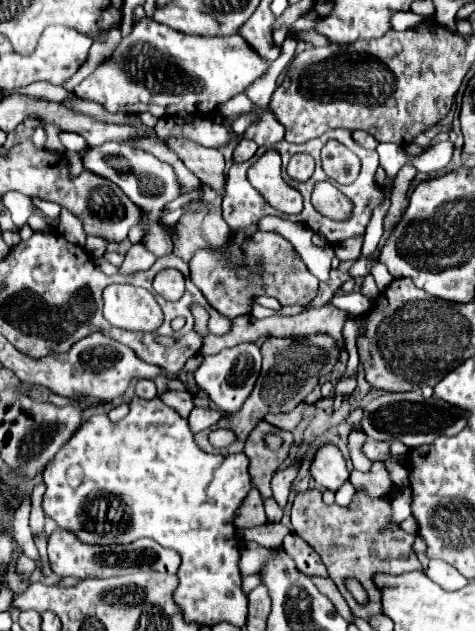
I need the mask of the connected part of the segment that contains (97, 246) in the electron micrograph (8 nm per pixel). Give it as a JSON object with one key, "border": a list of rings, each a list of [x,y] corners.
{"border":[[[88,237],[86,239],[86,251],[88,251],[90,257],[100,259],[104,255],[104,251],[106,251],[106,241],[100,239],[100,237]]]}

